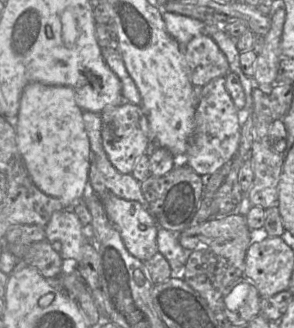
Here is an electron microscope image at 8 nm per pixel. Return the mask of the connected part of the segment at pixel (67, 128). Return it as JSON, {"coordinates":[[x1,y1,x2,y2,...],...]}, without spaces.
{"coordinates":[[40,82,27,84,22,92,16,123,18,150,33,183,57,198,64,208,83,200,89,173,90,144,72,88]]}

